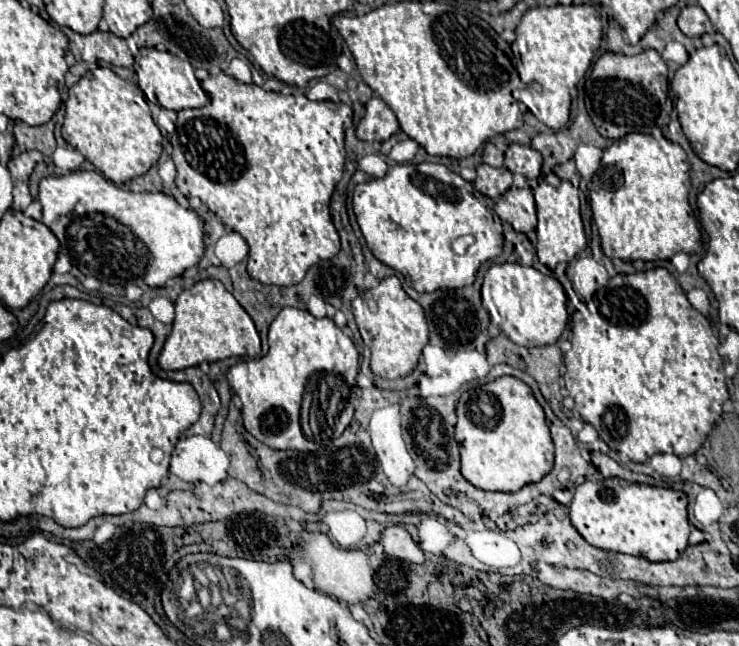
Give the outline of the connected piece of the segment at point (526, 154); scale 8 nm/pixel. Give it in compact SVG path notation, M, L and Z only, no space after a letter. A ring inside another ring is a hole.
M510 144L504 154L506 154L504 166L510 172L518 172L518 174L522 174L526 178L538 178L540 176L542 156L534 148L520 146L520 144Z

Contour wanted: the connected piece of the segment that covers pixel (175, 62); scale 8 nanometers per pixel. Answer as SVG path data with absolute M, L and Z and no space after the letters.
M142 48L136 63L138 85L148 101L164 106L168 110L174 110L174 112L184 110L184 108L200 108L208 102L206 93L195 77L195 69L188 60L182 60L168 51Z

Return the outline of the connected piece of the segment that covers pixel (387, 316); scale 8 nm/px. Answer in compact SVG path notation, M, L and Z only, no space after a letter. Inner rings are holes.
M396 276L380 280L376 288L366 290L352 302L352 312L362 340L372 352L370 370L390 380L408 376L416 368L422 348L428 344L428 324L422 306L402 290L400 280ZM370 300L376 302L376 310L370 308Z

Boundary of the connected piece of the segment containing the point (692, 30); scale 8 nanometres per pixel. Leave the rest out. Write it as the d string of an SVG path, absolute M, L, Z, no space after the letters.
M684 6L680 16L678 16L678 28L690 36L690 38L696 38L696 36L702 36L710 32L710 21L706 12L700 8L700 6Z

